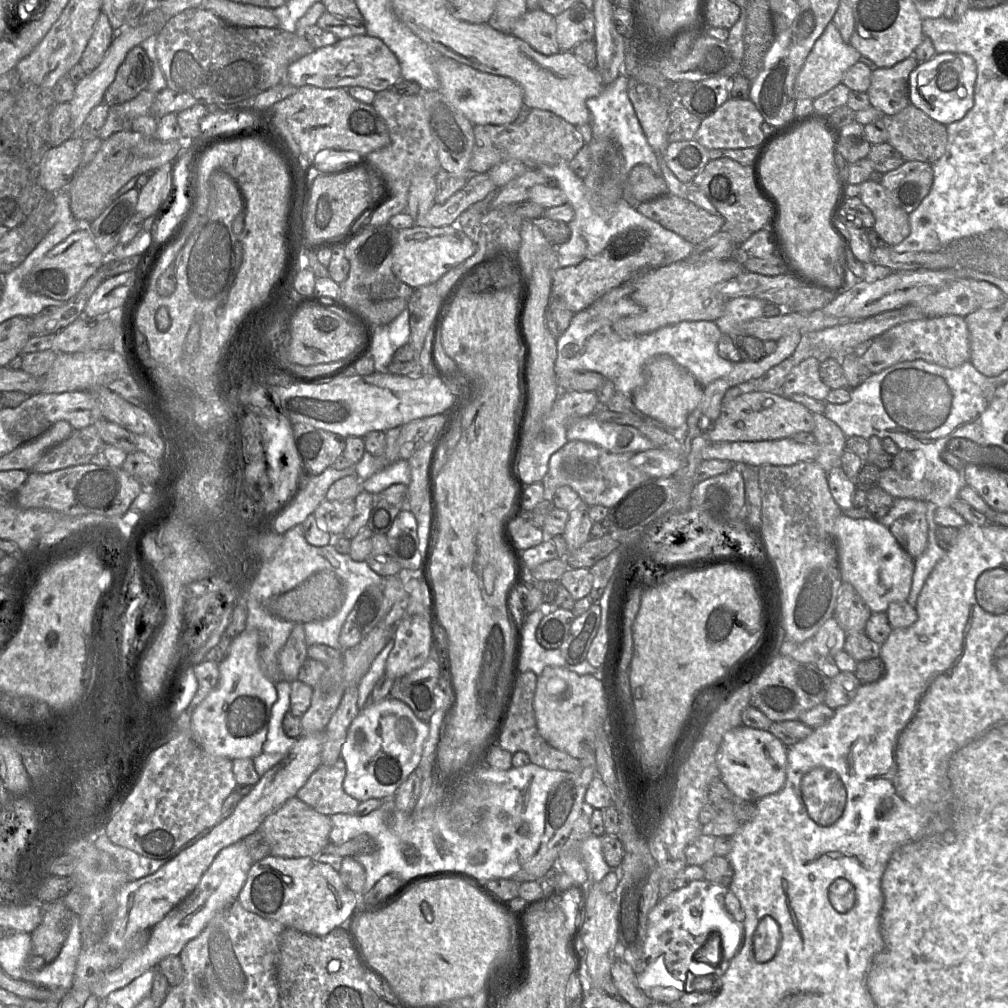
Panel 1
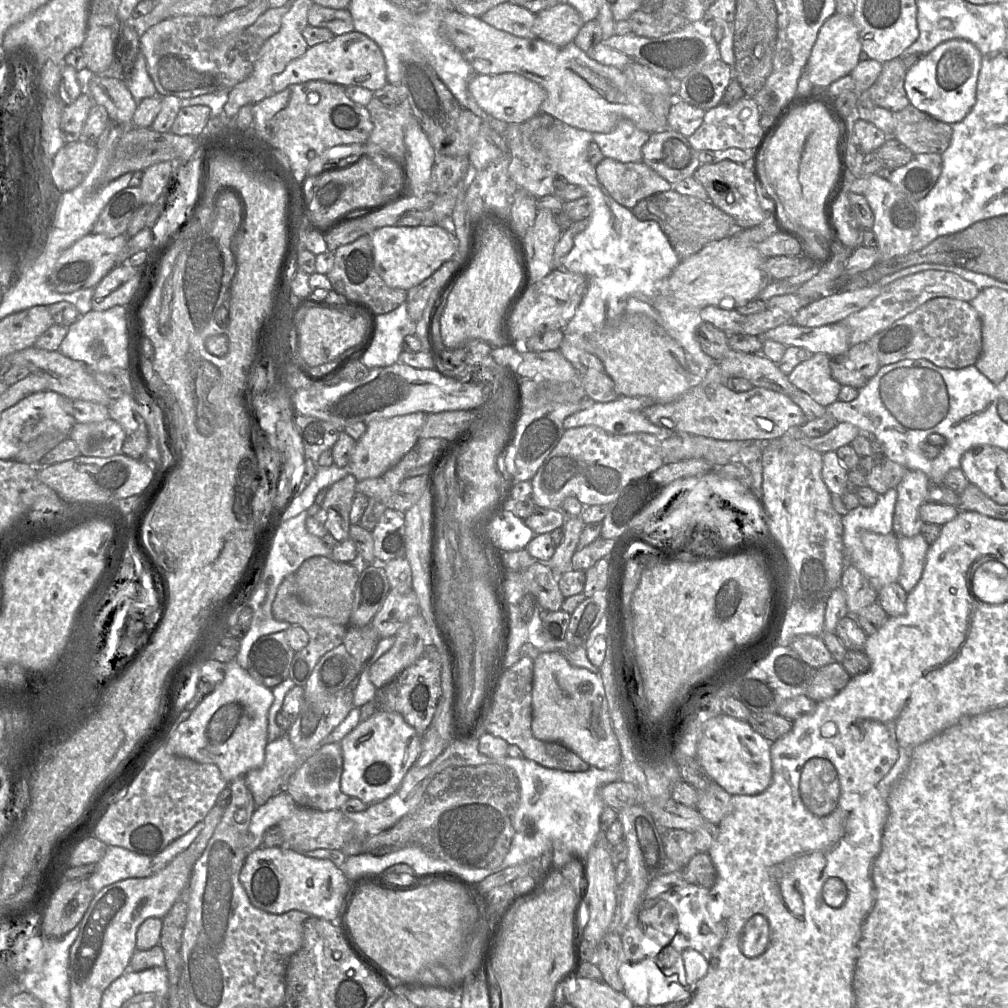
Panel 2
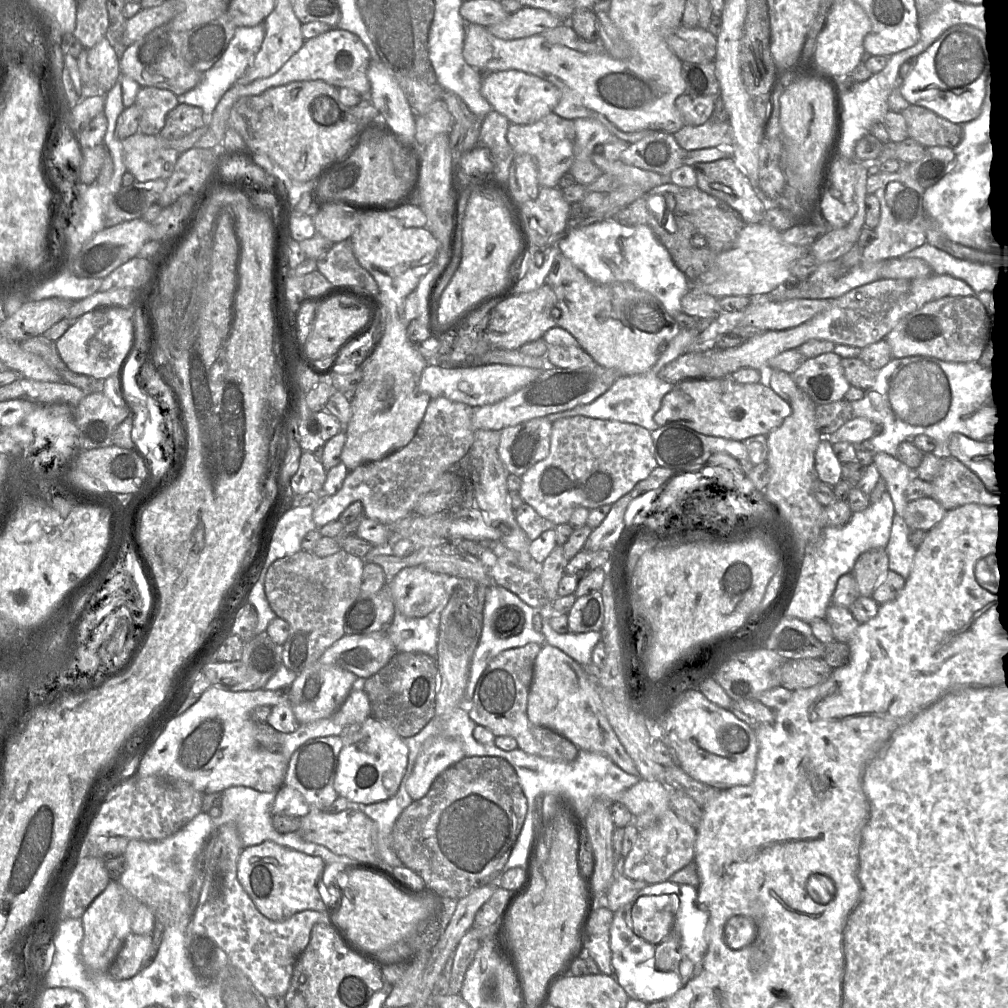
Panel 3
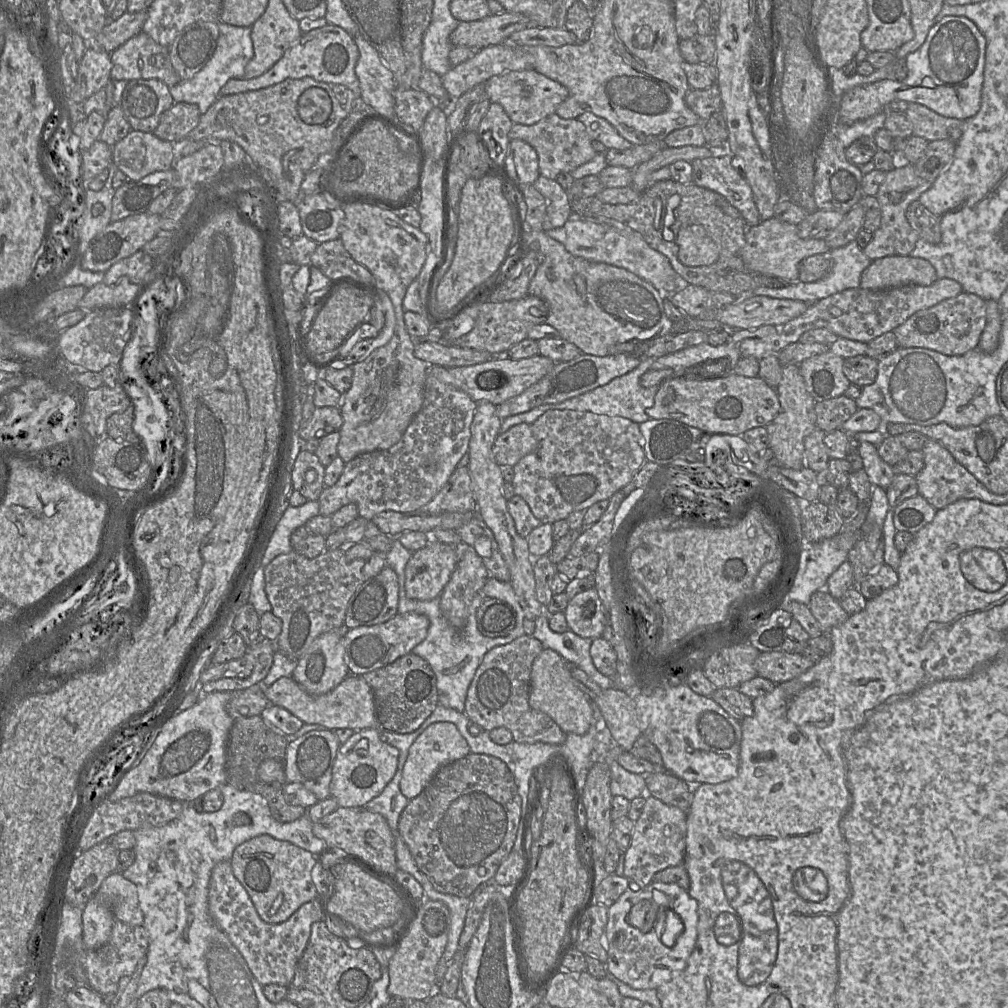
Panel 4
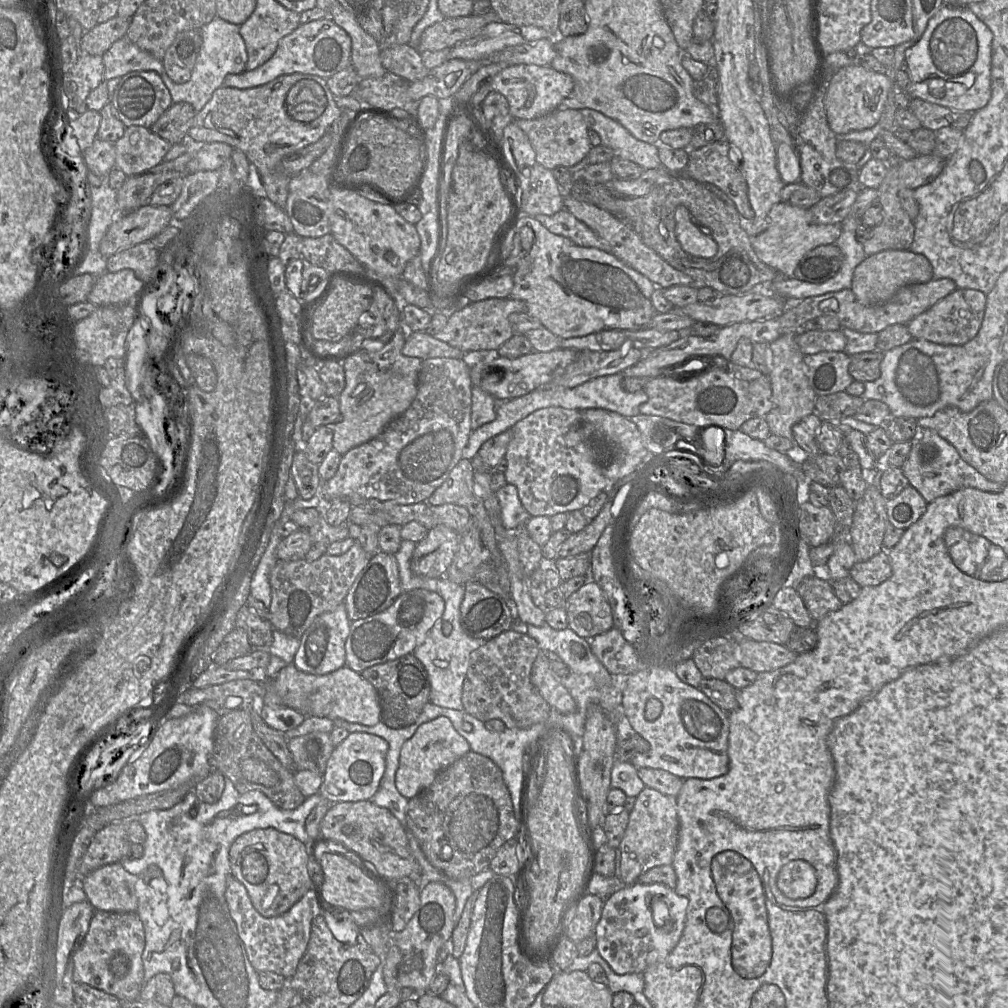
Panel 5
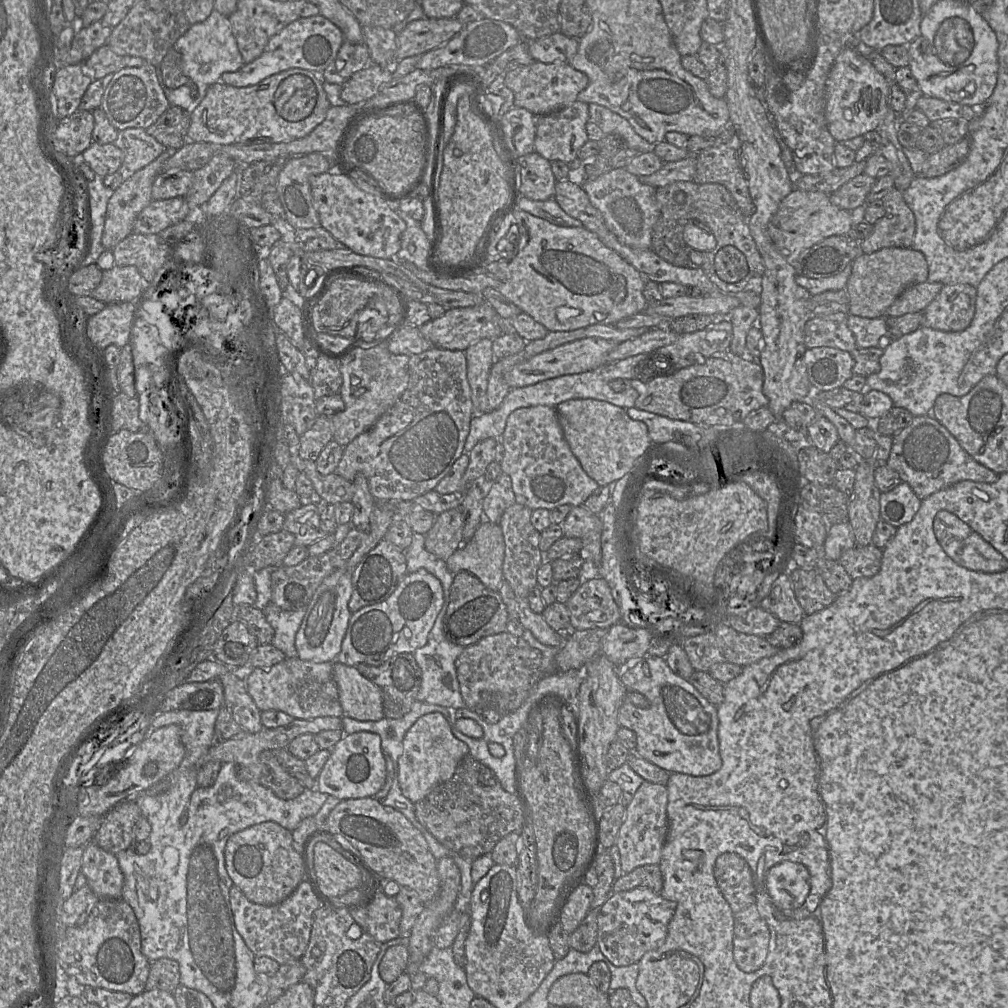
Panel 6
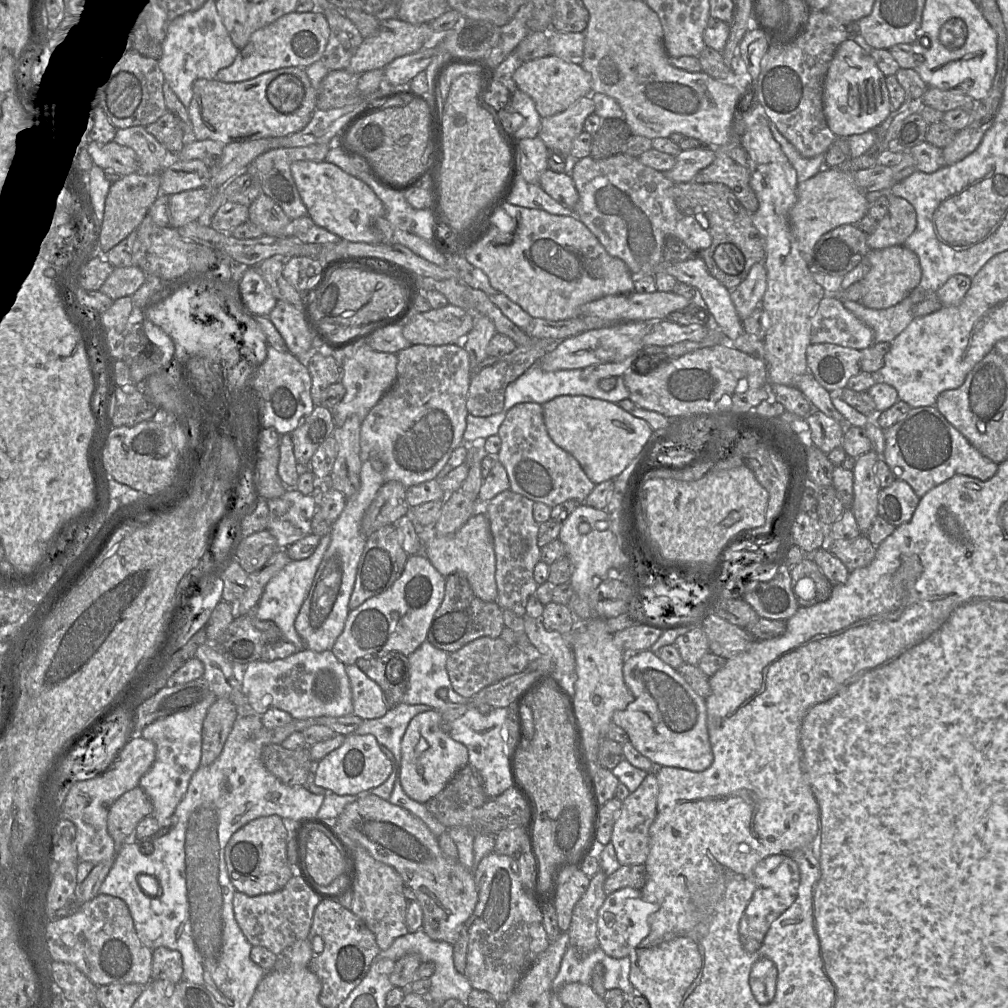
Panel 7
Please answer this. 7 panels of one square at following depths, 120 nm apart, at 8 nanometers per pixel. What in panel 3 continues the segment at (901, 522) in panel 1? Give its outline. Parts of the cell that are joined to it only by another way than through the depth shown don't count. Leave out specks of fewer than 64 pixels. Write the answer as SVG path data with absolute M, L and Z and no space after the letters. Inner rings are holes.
M874 452L873 463L886 483L887 492L893 501L895 514L903 516L908 503L905 498L905 490L916 477L915 470L896 457L884 452Z

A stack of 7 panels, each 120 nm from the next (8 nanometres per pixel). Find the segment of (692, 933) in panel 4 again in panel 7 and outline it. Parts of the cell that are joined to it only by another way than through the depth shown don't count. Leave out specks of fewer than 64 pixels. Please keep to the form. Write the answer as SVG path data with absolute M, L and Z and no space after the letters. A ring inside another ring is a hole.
M625 887L609 894L598 911L597 935L600 948L610 957L629 957L632 950L648 936L649 917L659 909L658 905L645 901L641 889Z

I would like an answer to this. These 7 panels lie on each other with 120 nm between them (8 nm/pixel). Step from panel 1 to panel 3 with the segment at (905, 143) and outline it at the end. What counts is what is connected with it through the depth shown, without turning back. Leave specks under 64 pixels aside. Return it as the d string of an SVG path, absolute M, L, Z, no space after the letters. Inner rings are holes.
M909 105L901 112L908 131L908 137L924 147L943 146L955 148L962 139L961 125L936 115L931 110Z

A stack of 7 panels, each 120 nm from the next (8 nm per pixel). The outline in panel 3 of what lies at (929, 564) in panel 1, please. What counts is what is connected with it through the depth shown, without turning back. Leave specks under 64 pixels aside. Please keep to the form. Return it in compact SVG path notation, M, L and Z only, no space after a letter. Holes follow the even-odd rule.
M895 514L889 541L885 547L889 570L899 574L905 580L910 575L916 554L916 548L911 546L908 541L909 531L910 529L903 518Z

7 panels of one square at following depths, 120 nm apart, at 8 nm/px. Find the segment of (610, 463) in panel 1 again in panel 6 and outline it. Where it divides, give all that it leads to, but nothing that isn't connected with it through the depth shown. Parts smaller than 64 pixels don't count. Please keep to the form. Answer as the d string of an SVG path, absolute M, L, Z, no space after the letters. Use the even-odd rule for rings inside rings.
M531 406L516 409L509 415L499 442L504 447L504 457L499 465L503 473L511 478L516 502L531 510L539 508L552 510L565 504L583 506L585 500L599 487L597 482L587 475L571 452L564 438L555 408Z

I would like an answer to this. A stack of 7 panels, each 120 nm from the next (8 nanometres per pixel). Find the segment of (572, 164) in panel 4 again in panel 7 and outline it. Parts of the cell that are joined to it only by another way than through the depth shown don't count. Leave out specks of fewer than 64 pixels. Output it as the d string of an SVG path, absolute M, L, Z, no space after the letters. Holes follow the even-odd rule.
M583 96L564 111L541 118L538 137L548 149L557 149L567 156L573 140L584 130L585 119L594 110L592 97Z

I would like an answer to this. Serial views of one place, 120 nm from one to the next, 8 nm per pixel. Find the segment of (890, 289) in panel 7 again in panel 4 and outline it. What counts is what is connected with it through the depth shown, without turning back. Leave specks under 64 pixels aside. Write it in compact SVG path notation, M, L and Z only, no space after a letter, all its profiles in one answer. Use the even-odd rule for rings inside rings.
M910 255L873 260L861 275L860 288L884 290L904 285L929 286L938 279L932 264Z

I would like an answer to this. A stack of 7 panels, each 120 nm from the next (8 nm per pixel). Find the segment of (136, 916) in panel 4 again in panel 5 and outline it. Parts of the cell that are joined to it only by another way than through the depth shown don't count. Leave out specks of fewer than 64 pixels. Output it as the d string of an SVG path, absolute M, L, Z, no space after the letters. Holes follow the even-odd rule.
M116 862L92 871L80 884L95 910L125 913L137 910L136 881L135 875Z

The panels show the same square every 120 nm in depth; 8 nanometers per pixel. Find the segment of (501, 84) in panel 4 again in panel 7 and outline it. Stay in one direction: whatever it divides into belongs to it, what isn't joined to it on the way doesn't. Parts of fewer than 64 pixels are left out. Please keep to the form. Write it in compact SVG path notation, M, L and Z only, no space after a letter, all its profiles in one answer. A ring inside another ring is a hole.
M553 54L523 62L514 72L517 88L529 95L541 118L564 111L583 96L592 94L592 76L581 65L565 61Z

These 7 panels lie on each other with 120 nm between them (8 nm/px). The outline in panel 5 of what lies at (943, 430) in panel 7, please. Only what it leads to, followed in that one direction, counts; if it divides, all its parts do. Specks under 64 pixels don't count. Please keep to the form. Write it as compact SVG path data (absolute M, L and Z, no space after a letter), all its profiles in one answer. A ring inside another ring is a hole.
M930 428L921 429L918 436L911 441L909 455L900 469L908 479L910 486L915 488L927 503L964 488L998 493L1005 485L985 478L961 458L951 443Z

